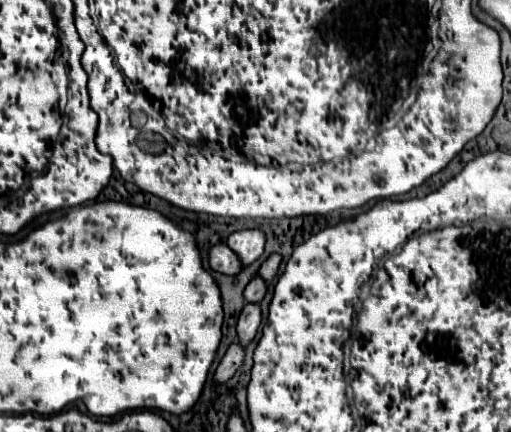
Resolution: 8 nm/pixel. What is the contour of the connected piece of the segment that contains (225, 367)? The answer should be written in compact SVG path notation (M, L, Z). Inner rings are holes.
M234 341L234 343L228 347L226 355L222 357L222 361L220 361L218 369L216 369L214 379L216 379L218 383L228 381L228 379L230 379L230 377L236 373L236 369L242 365L244 355L246 355L246 349L244 349L244 347L242 347L238 341Z

